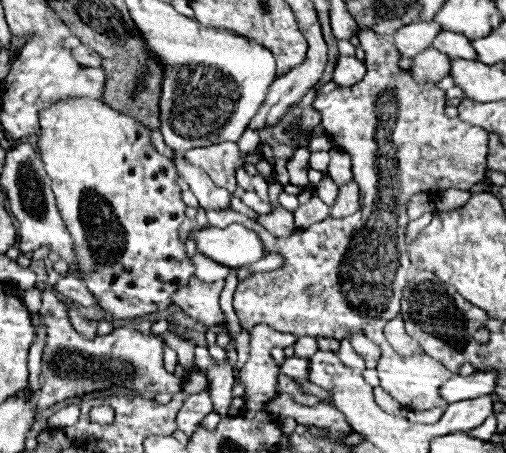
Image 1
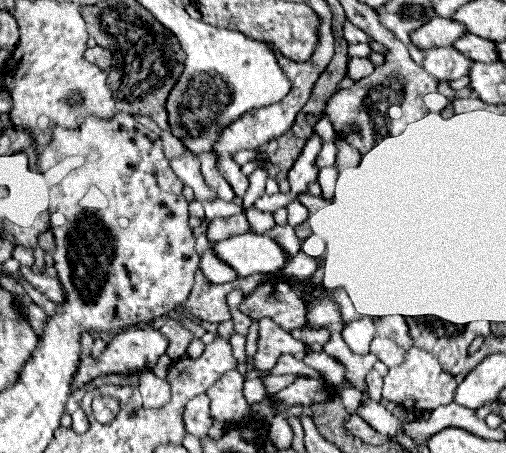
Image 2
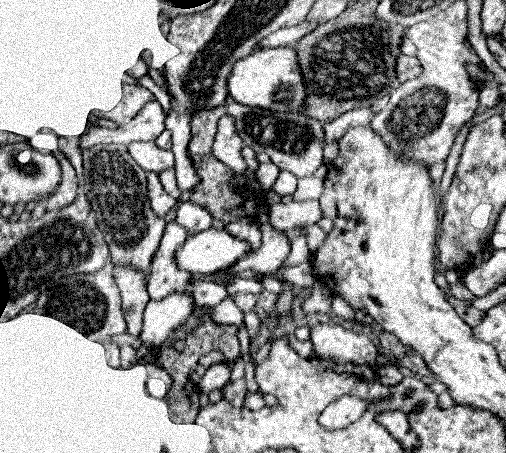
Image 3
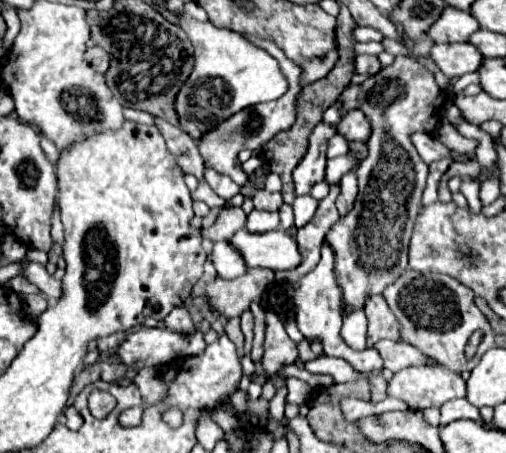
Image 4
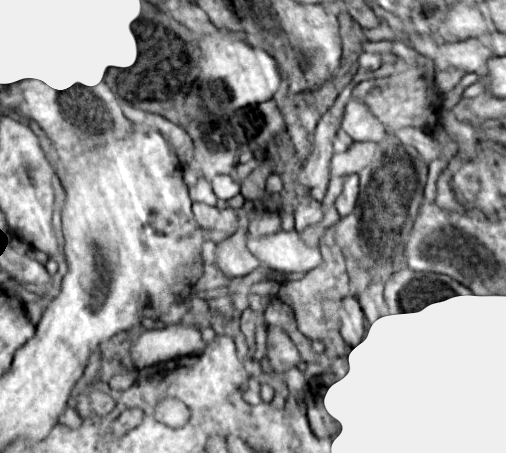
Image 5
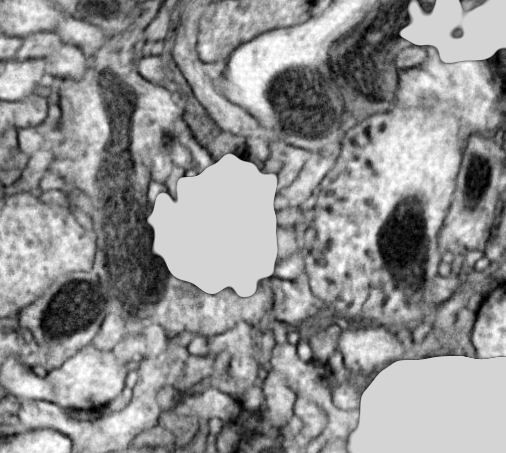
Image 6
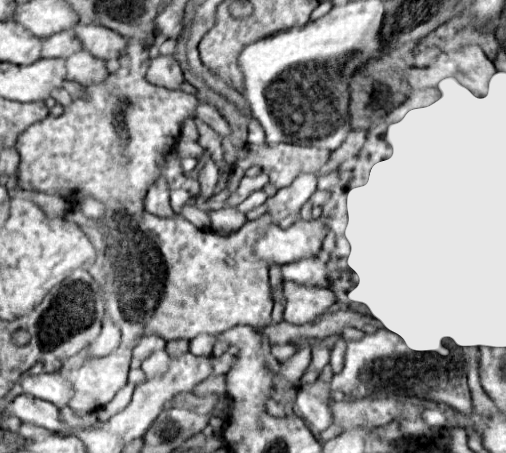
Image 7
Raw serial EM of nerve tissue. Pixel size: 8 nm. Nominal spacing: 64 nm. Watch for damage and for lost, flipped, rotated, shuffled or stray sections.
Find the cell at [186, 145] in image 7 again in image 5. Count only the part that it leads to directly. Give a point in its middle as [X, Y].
[337, 109]

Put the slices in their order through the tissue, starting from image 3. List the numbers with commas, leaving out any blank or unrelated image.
3, 5, 4, 2, 6, 1, 7

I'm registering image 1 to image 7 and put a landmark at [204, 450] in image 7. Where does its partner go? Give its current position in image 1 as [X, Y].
[301, 450]

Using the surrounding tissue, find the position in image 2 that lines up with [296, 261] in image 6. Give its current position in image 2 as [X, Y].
[204, 267]

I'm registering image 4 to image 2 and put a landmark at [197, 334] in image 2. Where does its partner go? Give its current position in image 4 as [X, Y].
[202, 333]

